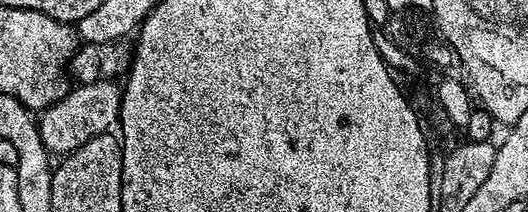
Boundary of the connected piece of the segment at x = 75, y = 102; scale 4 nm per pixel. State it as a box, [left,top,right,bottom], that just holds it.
[36,80,123,155]

